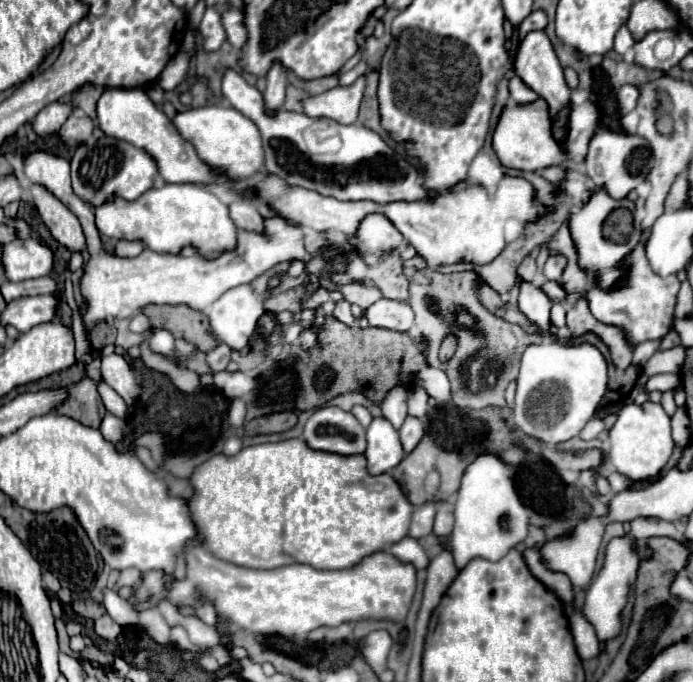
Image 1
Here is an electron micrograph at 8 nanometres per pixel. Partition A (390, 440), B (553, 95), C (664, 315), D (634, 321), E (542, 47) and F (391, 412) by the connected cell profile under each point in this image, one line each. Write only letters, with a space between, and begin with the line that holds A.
A
B E
C D
F

